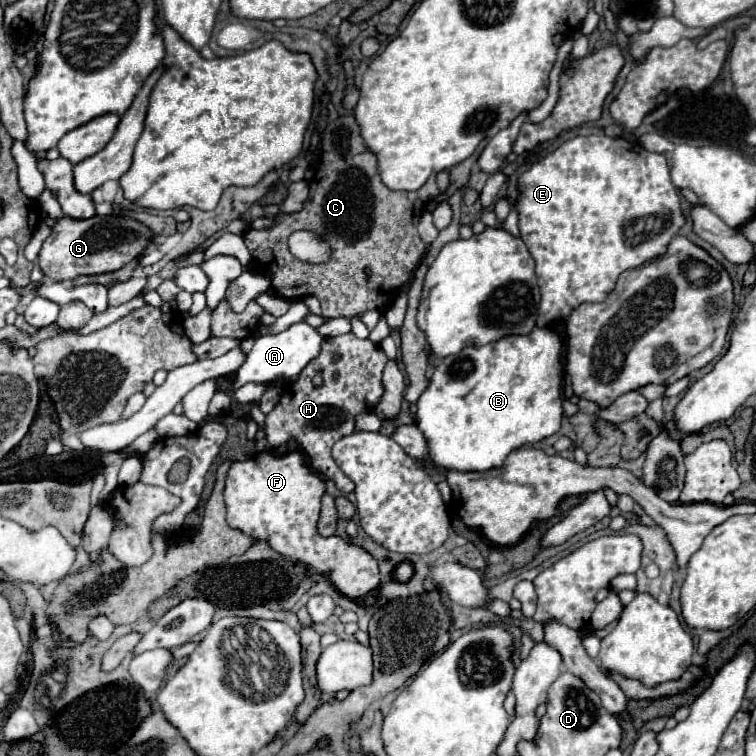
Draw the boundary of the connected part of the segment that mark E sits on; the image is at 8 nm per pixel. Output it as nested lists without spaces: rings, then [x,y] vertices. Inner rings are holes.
[[[591,134],[591,136],[575,136],[567,142],[563,142],[557,150],[553,150],[551,154],[543,156],[541,160],[533,162],[533,166],[523,172],[517,180],[517,186],[519,186],[519,198],[515,202],[515,208],[519,212],[519,230],[521,230],[521,240],[527,244],[527,250],[531,252],[533,260],[535,260],[535,274],[537,274],[537,280],[539,280],[539,288],[541,288],[541,304],[539,304],[539,316],[537,316],[537,326],[539,328],[545,328],[549,326],[553,320],[565,320],[579,304],[583,302],[603,302],[607,298],[607,294],[615,288],[615,280],[619,278],[621,272],[629,270],[629,268],[637,268],[641,266],[643,262],[655,258],[655,256],[661,256],[665,250],[667,250],[667,244],[671,242],[671,238],[679,232],[679,228],[685,224],[685,218],[681,214],[681,200],[679,200],[679,194],[677,194],[677,188],[671,184],[671,176],[669,176],[669,164],[665,160],[663,154],[657,154],[657,152],[647,152],[641,148],[641,154],[633,150],[633,146],[623,140],[623,138],[609,138],[605,134]],[[647,216],[655,216],[659,222],[657,222],[657,232],[649,232],[639,244],[631,246],[627,244],[627,238],[625,238],[625,226],[631,224],[633,220],[637,218],[647,218]]]

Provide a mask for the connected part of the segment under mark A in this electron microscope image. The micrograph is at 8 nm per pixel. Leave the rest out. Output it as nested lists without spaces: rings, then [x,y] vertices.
[[[297,322],[289,330],[277,334],[277,336],[257,338],[251,352],[247,354],[245,364],[237,370],[235,380],[231,382],[229,394],[233,394],[235,390],[239,390],[241,386],[245,386],[249,382],[273,382],[279,378],[287,378],[287,380],[297,378],[299,372],[319,354],[321,342],[323,342],[323,338],[315,332],[315,328],[311,328],[305,322]]]

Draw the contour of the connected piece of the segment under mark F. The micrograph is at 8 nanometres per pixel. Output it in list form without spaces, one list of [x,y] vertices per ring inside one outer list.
[[[295,450],[285,456],[259,452],[245,462],[231,464],[225,486],[227,524],[259,542],[267,540],[271,548],[295,562],[313,566],[325,574],[347,598],[365,596],[369,590],[379,586],[379,564],[363,548],[345,542],[339,536],[319,536],[315,526],[319,520],[323,494],[323,480],[309,470],[301,452]]]

